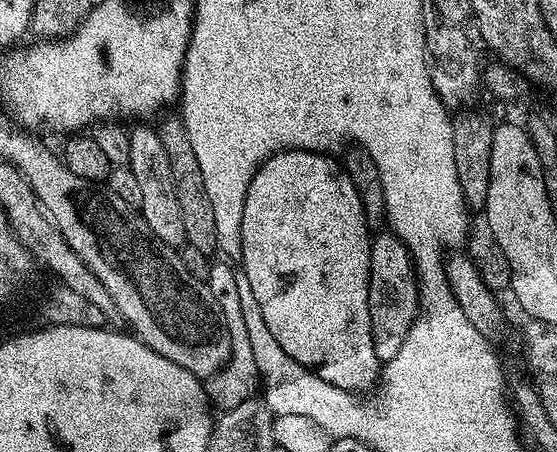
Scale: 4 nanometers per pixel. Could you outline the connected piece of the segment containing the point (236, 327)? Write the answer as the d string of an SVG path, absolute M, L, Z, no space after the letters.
M219 261L210 269L209 275L207 274L207 282L226 321L227 333L230 336L231 355L223 368L204 382L204 389L214 408L225 411L237 407L245 399L254 396L260 388L261 378L255 362L253 347L250 346L249 331L246 330L245 306L241 299L241 281L236 268L234 271L229 264Z

